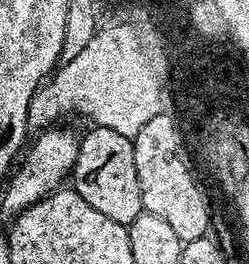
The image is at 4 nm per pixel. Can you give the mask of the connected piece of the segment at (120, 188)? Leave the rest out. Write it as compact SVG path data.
M93 126L90 129L89 133L81 136L79 154L75 158L75 166L71 173L71 187L81 195L83 202L95 206L95 210L107 214L107 218L127 226L143 211L143 194L139 194L139 174L135 174L135 150L132 139L110 128Z

